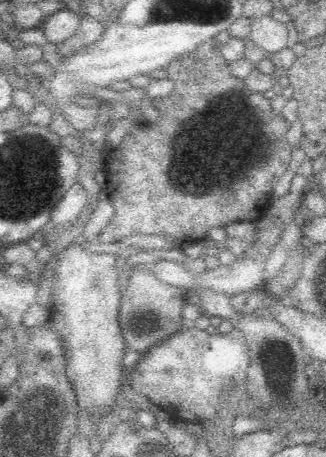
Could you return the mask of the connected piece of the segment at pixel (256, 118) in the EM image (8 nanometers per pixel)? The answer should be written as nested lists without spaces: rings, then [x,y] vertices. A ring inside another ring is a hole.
[[[212,38],[212,39],[211,39],[211,40],[209,40],[209,41],[208,41],[208,43],[204,43],[204,44],[202,44],[202,45],[200,45],[200,47],[196,47],[196,49],[194,49],[194,51],[190,51],[190,53],[189,53],[189,54],[188,54],[188,55],[184,55],[184,57],[182,57],[182,59],[174,59],[174,63],[170,63],[170,67],[166,67],[166,71],[168,71],[168,79],[172,79],[172,81],[173,81],[173,85],[174,85],[174,89],[173,89],[173,91],[172,91],[172,92],[171,92],[171,93],[170,93],[170,94],[168,94],[168,95],[167,95],[167,96],[166,96],[166,97],[163,97],[163,98],[154,98],[154,99],[153,99],[153,105],[152,105],[152,106],[153,106],[153,107],[154,107],[154,108],[156,108],[156,109],[157,109],[157,110],[158,110],[158,111],[159,111],[159,118],[158,118],[158,119],[157,119],[157,120],[156,120],[156,121],[155,121],[155,122],[152,122],[152,123],[145,123],[145,122],[141,122],[141,121],[137,121],[137,122],[136,122],[136,123],[135,123],[135,124],[134,124],[134,125],[133,125],[133,126],[132,126],[132,127],[131,127],[131,128],[130,128],[130,129],[129,129],[129,130],[128,130],[128,132],[127,132],[127,133],[126,133],[126,135],[125,135],[125,136],[124,136],[124,137],[123,137],[123,140],[122,140],[122,141],[121,141],[121,144],[120,144],[120,145],[119,145],[119,146],[118,146],[118,147],[117,147],[117,149],[115,149],[115,150],[114,150],[114,149],[110,149],[110,155],[108,155],[108,159],[106,159],[106,165],[104,165],[104,169],[106,169],[106,173],[107,173],[107,174],[108,174],[108,181],[109,181],[109,182],[110,182],[110,185],[116,185],[116,189],[114,189],[114,191],[112,191],[112,195],[110,195],[110,198],[109,198],[109,199],[112,199],[112,204],[111,204],[111,205],[112,205],[112,206],[113,206],[113,216],[112,216],[112,217],[111,217],[111,220],[110,220],[110,221],[109,221],[109,222],[108,222],[108,223],[107,223],[107,225],[106,225],[106,226],[105,226],[105,227],[104,227],[104,228],[103,228],[103,229],[102,229],[102,231],[101,231],[101,232],[100,232],[100,233],[99,233],[99,235],[98,235],[98,237],[93,237],[93,239],[94,239],[94,241],[95,241],[95,242],[96,242],[96,243],[97,243],[97,244],[98,244],[98,245],[99,245],[99,246],[100,246],[100,247],[101,247],[101,248],[112,248],[112,249],[116,249],[116,248],[118,248],[118,247],[130,247],[130,248],[131,248],[131,249],[133,249],[133,251],[134,251],[134,253],[136,253],[136,255],[137,255],[137,257],[138,257],[138,261],[136,261],[136,262],[137,262],[137,263],[139,263],[139,265],[140,265],[140,266],[131,266],[131,268],[132,268],[132,270],[133,270],[133,272],[131,272],[131,274],[130,274],[130,277],[132,277],[132,273],[134,273],[134,271],[136,271],[136,269],[148,269],[148,271],[150,271],[150,273],[154,273],[154,277],[155,277],[155,276],[156,276],[156,269],[155,269],[155,261],[156,261],[156,263],[157,263],[157,261],[158,261],[158,262],[159,262],[159,260],[169,260],[169,261],[172,261],[172,262],[177,262],[177,263],[179,263],[179,264],[180,264],[180,265],[182,265],[182,266],[183,266],[183,267],[184,267],[184,261],[186,261],[186,259],[188,259],[188,257],[192,257],[192,259],[198,259],[198,257],[202,257],[202,261],[204,261],[204,265],[206,265],[206,269],[204,269],[204,271],[208,271],[208,269],[214,269],[214,267],[219,267],[219,265],[220,265],[220,264],[222,264],[222,263],[220,263],[220,259],[218,259],[218,255],[220,255],[220,253],[222,253],[222,249],[224,249],[224,245],[226,245],[226,241],[228,241],[228,239],[236,239],[236,237],[228,237],[228,233],[226,233],[226,228],[225,228],[225,225],[228,225],[228,223],[232,223],[232,221],[252,221],[252,223],[254,223],[254,225],[255,225],[255,222],[256,222],[256,219],[258,219],[258,217],[260,217],[260,219],[261,219],[261,217],[264,217],[264,216],[265,216],[265,213],[266,213],[266,211],[268,211],[268,208],[269,208],[269,207],[270,207],[270,204],[271,204],[271,202],[272,202],[272,200],[273,200],[273,199],[271,199],[271,200],[270,200],[270,195],[271,195],[271,192],[272,192],[272,187],[274,187],[274,185],[275,185],[275,183],[276,183],[276,182],[277,182],[277,181],[278,181],[278,180],[279,180],[279,179],[280,179],[280,177],[282,177],[282,175],[283,175],[283,174],[284,174],[284,173],[285,173],[285,172],[286,172],[286,171],[287,171],[287,169],[288,169],[288,167],[289,167],[289,163],[290,163],[290,162],[291,162],[291,151],[292,151],[292,150],[293,150],[293,147],[292,147],[292,146],[290,146],[290,144],[289,144],[289,143],[288,143],[288,142],[287,142],[287,140],[286,140],[286,139],[285,139],[285,134],[286,134],[286,132],[287,132],[287,131],[288,131],[288,129],[290,129],[290,124],[289,124],[289,123],[287,123],[287,122],[286,122],[286,120],[285,120],[285,119],[284,119],[284,117],[283,117],[283,116],[282,116],[282,114],[277,114],[277,113],[274,113],[274,112],[273,112],[273,111],[272,111],[272,108],[271,108],[271,101],[269,101],[269,100],[268,100],[268,99],[266,99],[266,97],[264,97],[264,95],[263,95],[263,94],[262,94],[262,93],[253,93],[253,92],[252,92],[252,91],[249,91],[249,90],[248,90],[248,87],[247,87],[247,85],[246,85],[246,84],[244,84],[244,80],[243,80],[243,79],[240,79],[240,78],[237,78],[237,77],[235,77],[235,76],[233,76],[233,75],[232,75],[232,74],[231,74],[231,73],[230,73],[230,71],[229,71],[229,70],[228,70],[228,67],[229,67],[229,66],[228,66],[228,63],[227,63],[227,62],[226,62],[226,61],[225,61],[225,60],[224,60],[224,59],[223,59],[223,56],[222,56],[222,53],[221,53],[221,49],[220,49],[220,47],[219,47],[219,46],[218,46],[218,41],[216,41],[216,38]],[[212,121],[216,121],[216,123],[218,123],[218,129],[210,129],[210,123],[212,123]],[[219,227],[223,227],[223,228],[224,228],[224,230],[225,230],[225,233],[226,233],[226,237],[225,237],[225,238],[224,238],[224,239],[222,239],[222,240],[220,240],[220,241],[214,241],[214,240],[211,240],[211,238],[210,238],[210,237],[209,237],[209,231],[210,231],[210,229],[212,229],[212,228],[219,228]],[[164,251],[170,251],[170,259],[164,259]]]

